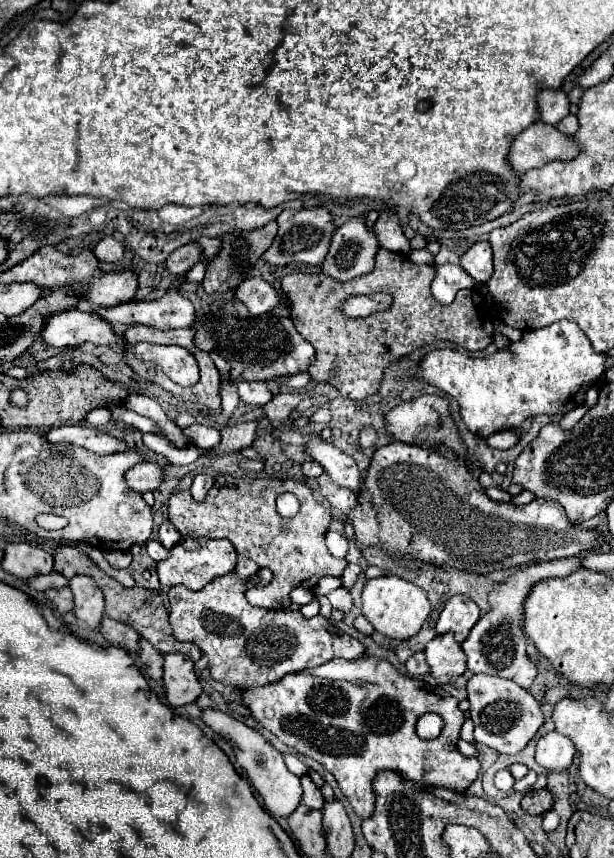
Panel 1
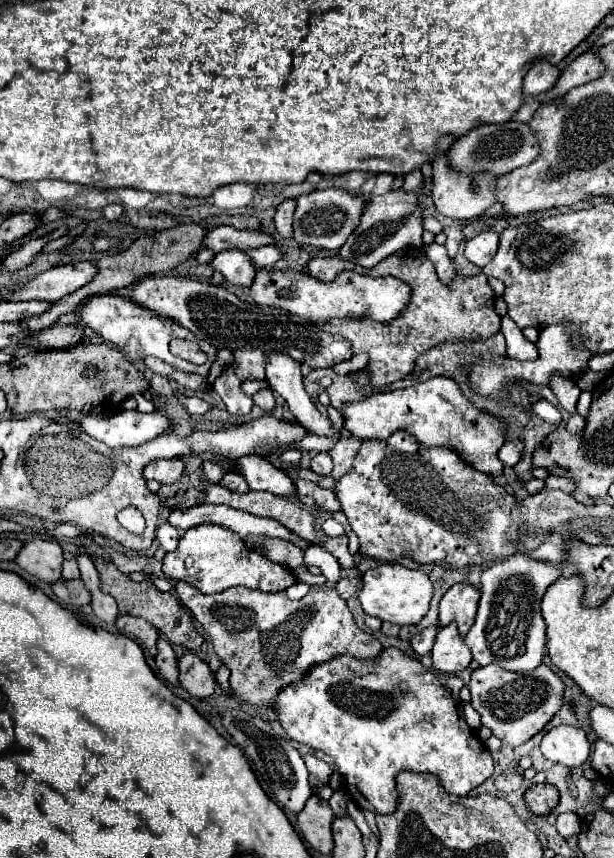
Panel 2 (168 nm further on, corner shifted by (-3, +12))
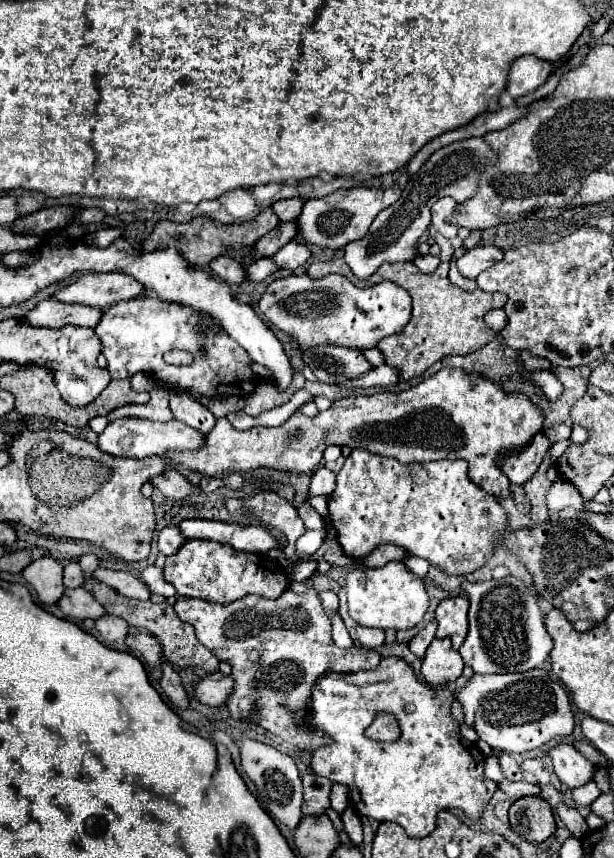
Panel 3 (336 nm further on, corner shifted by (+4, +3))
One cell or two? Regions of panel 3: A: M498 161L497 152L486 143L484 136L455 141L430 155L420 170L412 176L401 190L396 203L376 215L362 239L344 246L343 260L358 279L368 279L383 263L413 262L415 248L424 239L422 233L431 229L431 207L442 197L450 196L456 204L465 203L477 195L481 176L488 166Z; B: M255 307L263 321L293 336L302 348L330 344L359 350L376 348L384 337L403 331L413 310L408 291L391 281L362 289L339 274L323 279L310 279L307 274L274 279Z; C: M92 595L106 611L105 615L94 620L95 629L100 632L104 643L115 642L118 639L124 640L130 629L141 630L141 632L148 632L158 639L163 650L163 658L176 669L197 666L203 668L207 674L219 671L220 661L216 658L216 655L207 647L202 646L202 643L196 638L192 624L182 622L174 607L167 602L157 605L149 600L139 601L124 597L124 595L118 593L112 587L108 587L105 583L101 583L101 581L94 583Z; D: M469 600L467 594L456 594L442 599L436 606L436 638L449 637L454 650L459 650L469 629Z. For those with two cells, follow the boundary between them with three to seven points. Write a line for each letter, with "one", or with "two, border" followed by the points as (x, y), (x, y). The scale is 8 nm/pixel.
A: one
B: one
C: two, border (106, 614), (119, 616), (130, 628)
D: one

